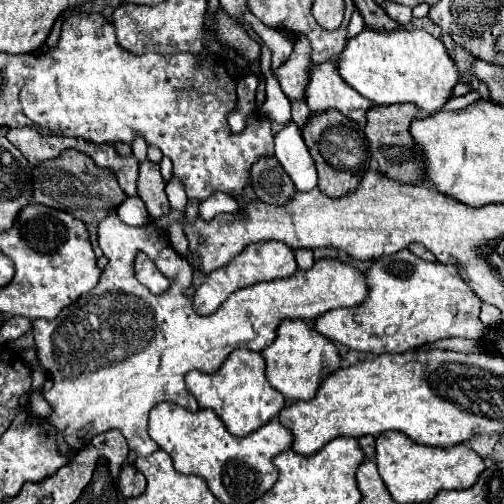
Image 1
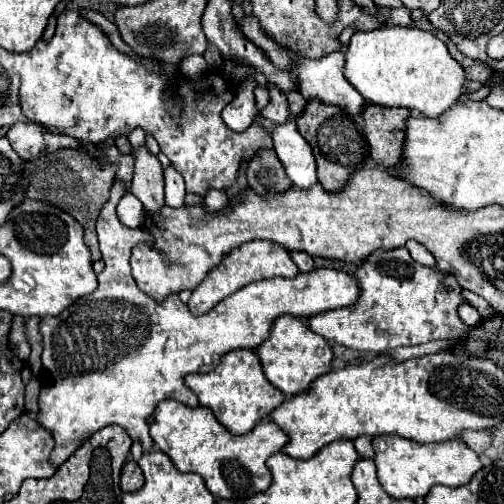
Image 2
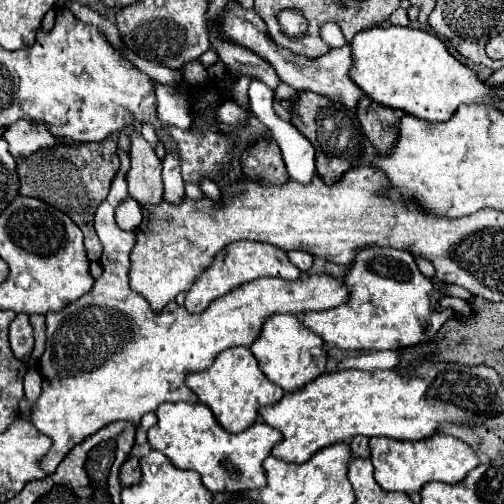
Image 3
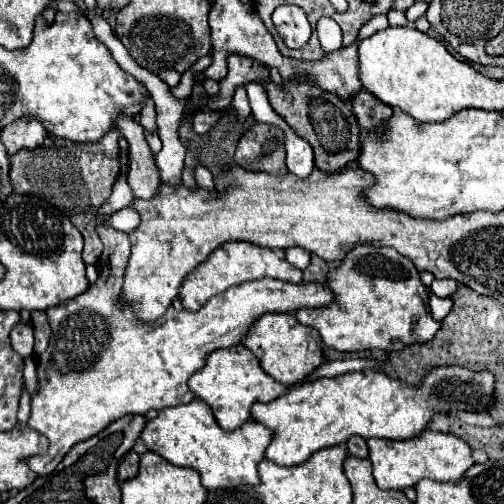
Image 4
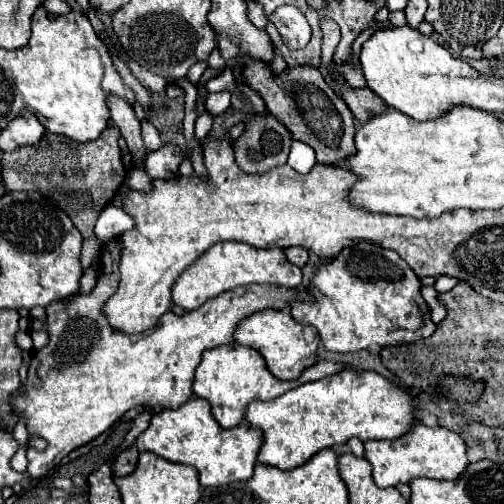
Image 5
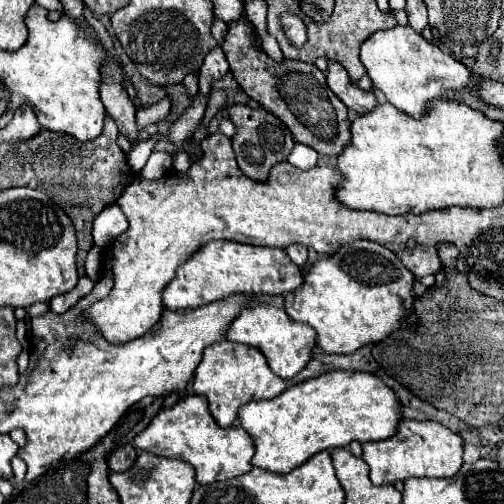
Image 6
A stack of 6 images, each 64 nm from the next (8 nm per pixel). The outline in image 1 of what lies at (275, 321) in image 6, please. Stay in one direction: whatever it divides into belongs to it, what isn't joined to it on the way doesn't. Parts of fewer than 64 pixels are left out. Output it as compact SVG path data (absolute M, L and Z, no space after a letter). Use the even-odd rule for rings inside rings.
M294 318L282 320L282 324L276 330L274 342L266 346L260 354L266 360L268 382L282 396L286 396L288 402L310 400L316 394L320 380L340 368L340 356L336 346L328 338L318 334L310 324L306 324L304 320L294 320Z

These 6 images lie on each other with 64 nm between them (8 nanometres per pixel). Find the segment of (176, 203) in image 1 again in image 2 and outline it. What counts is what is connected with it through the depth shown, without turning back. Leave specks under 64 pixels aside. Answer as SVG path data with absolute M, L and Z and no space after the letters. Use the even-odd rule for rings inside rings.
M168 166L164 170L164 180L166 180L166 204L168 206L182 206L184 204L184 180L178 174L178 170L174 166Z

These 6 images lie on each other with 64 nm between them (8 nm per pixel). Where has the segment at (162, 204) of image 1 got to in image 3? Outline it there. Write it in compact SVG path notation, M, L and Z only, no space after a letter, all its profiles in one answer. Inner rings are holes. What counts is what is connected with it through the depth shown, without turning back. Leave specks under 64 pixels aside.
M124 126L122 130L128 134L132 148L130 148L130 172L126 174L128 192L138 204L158 204L162 200L162 164L156 156L154 148L136 132L134 126Z

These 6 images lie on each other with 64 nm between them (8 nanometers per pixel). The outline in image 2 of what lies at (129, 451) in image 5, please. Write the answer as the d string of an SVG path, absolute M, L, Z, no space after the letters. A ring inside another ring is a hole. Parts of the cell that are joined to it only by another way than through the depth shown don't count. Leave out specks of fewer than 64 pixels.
M128 460L122 468L122 480L120 480L120 486L124 492L134 492L138 490L140 486L144 484L144 476L142 476L142 470L140 466L134 462L134 460Z

